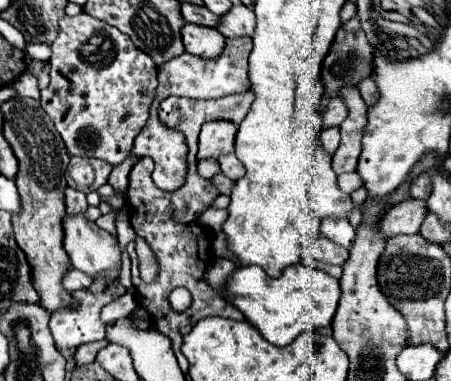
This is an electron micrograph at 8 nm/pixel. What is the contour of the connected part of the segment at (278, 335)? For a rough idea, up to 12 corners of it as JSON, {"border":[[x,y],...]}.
{"border":[[303,263],[235,267],[219,295],[285,347],[331,325],[341,287]]}

